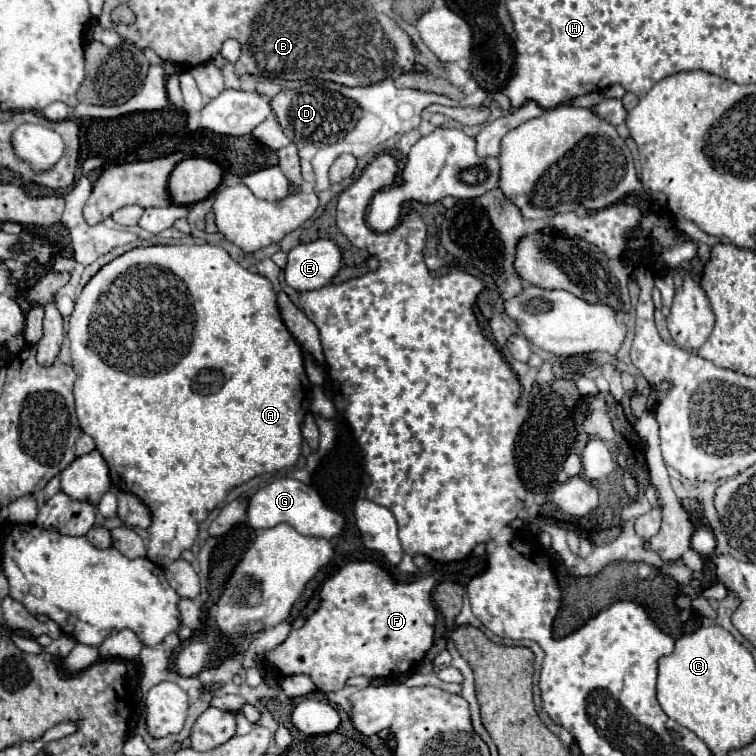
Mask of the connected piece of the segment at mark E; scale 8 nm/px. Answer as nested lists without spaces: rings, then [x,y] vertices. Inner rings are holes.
[[[331,239],[301,243],[289,251],[285,281],[295,291],[321,289],[339,273],[341,251]]]

